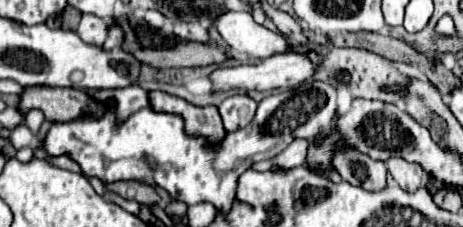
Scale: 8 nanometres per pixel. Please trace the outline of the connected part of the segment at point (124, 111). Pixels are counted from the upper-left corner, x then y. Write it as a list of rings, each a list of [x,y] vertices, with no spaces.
[[[137,85],[123,87],[123,89],[113,89],[113,91],[107,91],[105,95],[111,95],[117,101],[117,111],[115,111],[115,123],[117,125],[121,125],[129,115],[143,109],[149,103],[147,91],[137,87]]]

